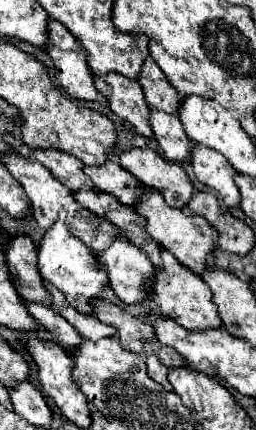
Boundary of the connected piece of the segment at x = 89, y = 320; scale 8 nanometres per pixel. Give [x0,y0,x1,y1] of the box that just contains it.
[44,281,116,341]

